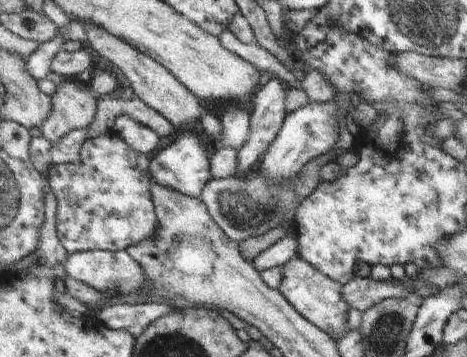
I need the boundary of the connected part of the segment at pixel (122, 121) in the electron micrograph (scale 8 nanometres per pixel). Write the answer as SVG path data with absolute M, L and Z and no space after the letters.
M122 115L116 119L113 132L133 148L141 157L153 152L161 138L151 128L136 122L131 116Z

